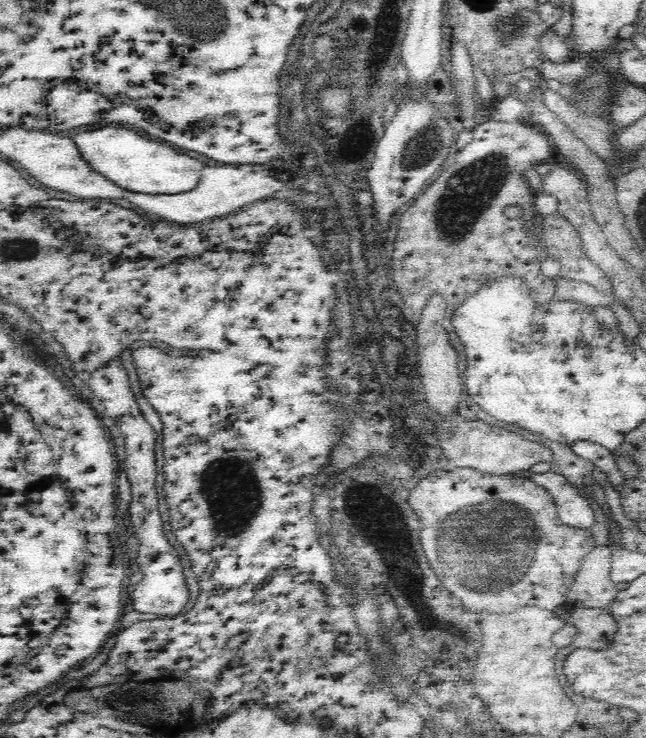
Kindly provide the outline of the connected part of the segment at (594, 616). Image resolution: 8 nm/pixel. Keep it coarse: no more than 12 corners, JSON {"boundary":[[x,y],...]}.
{"boundary":[[601,608],[570,610],[572,644],[559,649],[556,664],[576,649],[606,650],[618,623]]}

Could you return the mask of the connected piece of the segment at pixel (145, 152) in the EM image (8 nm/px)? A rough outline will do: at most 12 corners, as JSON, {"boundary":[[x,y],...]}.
{"boundary":[[106,126],[70,134],[82,159],[140,194],[194,188],[202,162]]}

